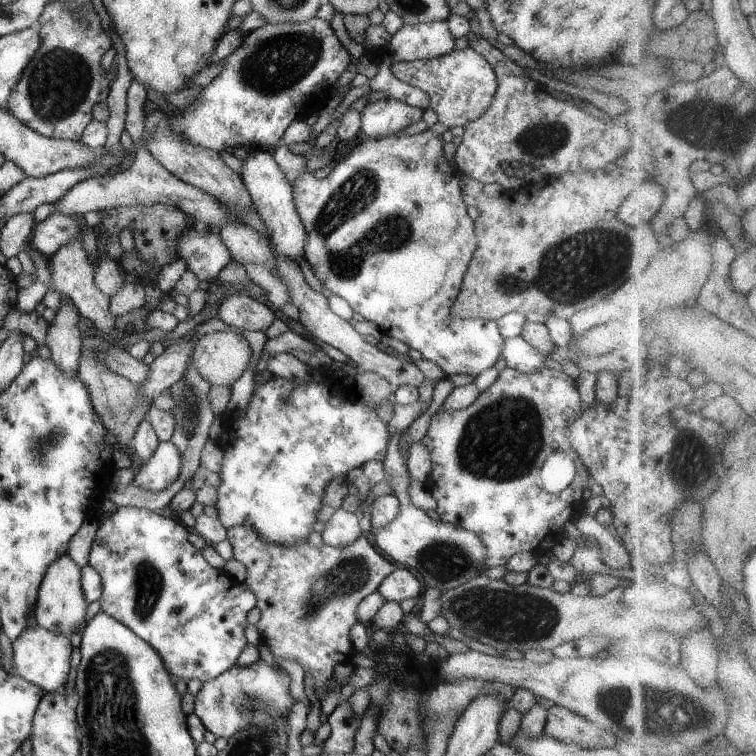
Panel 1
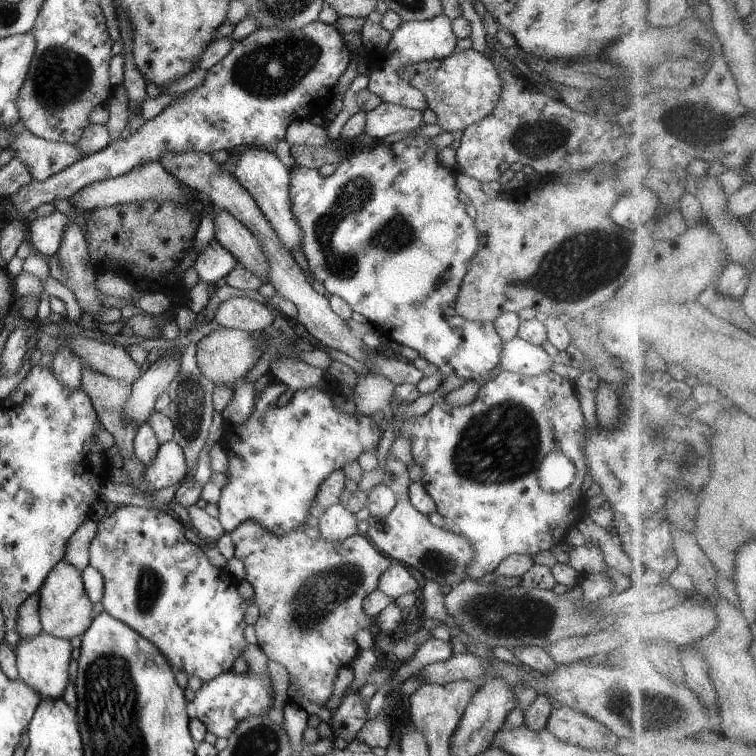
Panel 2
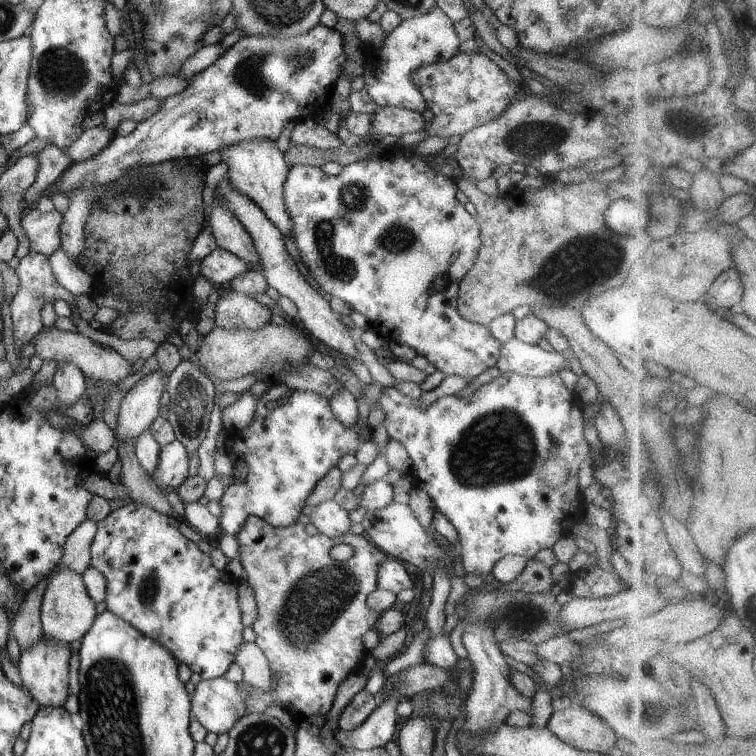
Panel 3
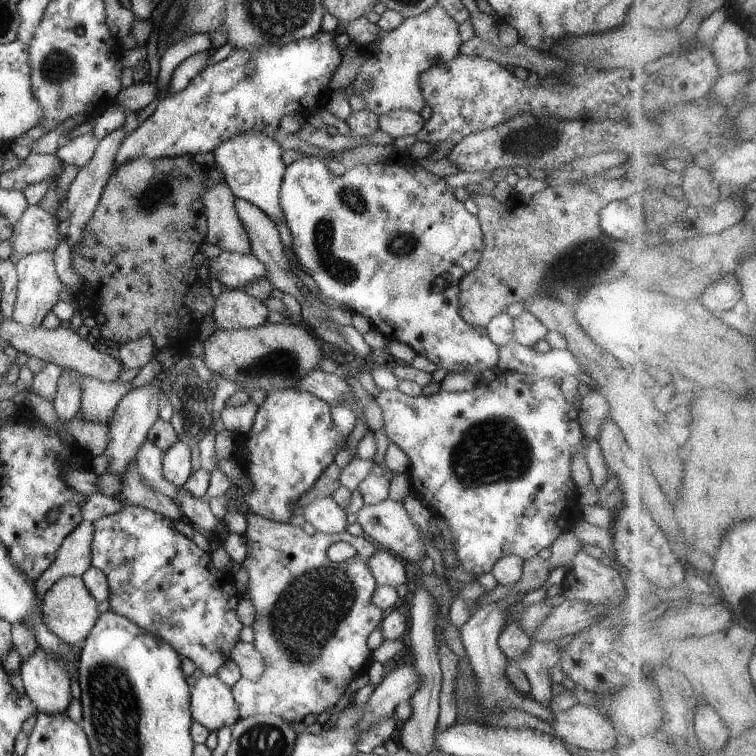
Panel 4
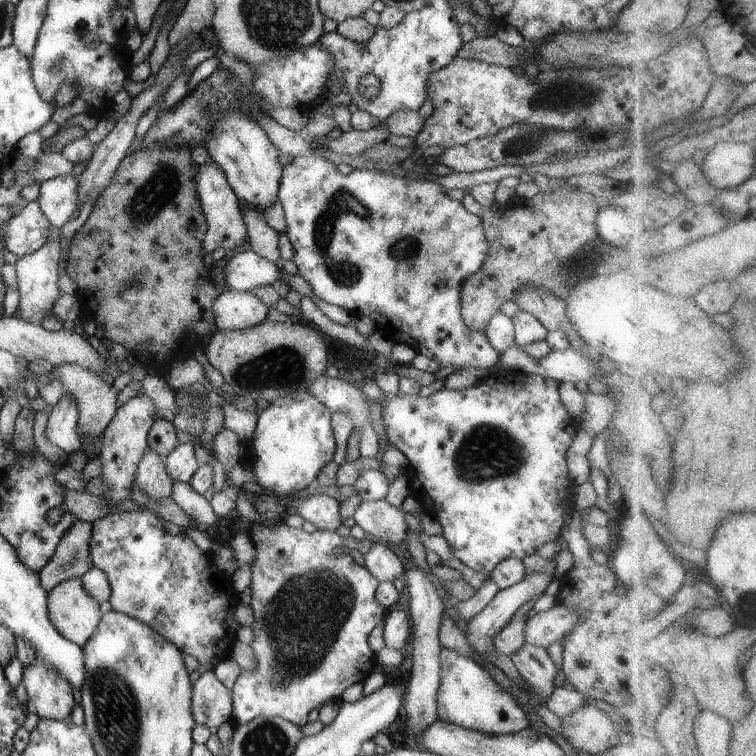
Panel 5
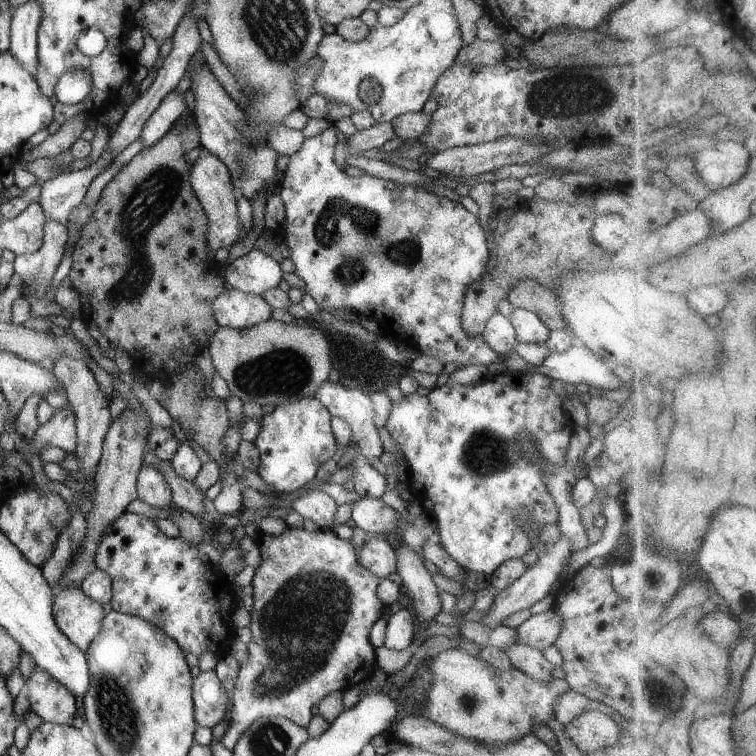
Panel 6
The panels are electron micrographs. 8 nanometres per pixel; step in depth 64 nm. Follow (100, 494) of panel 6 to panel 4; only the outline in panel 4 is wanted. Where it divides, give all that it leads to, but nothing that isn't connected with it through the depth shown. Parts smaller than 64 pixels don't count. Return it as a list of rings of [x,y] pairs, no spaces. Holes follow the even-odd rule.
[[[150,383],[128,391],[117,404],[113,417],[109,424],[109,436],[111,438],[104,454],[110,460],[110,473],[116,473],[123,482],[123,476],[127,466],[135,461],[139,446],[147,439],[152,425],[158,420],[158,406],[160,402],[161,386]]]

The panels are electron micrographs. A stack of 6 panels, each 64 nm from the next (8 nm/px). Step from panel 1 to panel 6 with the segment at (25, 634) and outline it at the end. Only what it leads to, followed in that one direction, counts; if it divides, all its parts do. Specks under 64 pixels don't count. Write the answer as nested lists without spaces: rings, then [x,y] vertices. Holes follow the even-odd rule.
[[[36,669],[26,680],[26,694],[30,701],[30,710],[43,721],[61,725],[72,725],[78,714],[75,696],[53,676]]]

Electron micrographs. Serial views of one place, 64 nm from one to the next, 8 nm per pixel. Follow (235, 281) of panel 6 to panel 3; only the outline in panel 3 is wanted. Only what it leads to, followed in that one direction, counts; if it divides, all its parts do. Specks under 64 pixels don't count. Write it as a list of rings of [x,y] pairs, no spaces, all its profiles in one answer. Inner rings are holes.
[[[217,246],[201,260],[199,272],[214,285],[230,282],[244,271],[252,270],[241,258]]]

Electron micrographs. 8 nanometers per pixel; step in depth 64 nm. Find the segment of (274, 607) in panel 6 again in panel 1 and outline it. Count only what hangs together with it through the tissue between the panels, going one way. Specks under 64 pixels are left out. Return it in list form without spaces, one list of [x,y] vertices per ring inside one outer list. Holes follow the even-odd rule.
[[[238,525],[227,529],[228,542],[233,548],[233,558],[244,564],[247,575],[244,584],[256,595],[261,618],[256,628],[261,643],[270,648],[272,654],[288,660],[296,660],[306,674],[307,690],[315,700],[321,700],[328,680],[334,678],[334,666],[347,664],[354,654],[349,630],[358,623],[357,606],[378,586],[398,565],[383,555],[368,534],[360,535],[352,544],[344,548],[334,548],[323,542],[319,547],[310,541],[302,541],[294,547],[283,547],[267,543],[259,538],[250,527]]]

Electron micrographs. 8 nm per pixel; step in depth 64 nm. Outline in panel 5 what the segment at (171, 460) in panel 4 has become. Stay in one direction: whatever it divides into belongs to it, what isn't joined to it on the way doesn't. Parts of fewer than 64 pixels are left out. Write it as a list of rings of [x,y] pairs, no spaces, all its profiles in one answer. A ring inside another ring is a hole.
[[[192,441],[176,445],[164,459],[166,472],[174,483],[187,483],[199,469]]]

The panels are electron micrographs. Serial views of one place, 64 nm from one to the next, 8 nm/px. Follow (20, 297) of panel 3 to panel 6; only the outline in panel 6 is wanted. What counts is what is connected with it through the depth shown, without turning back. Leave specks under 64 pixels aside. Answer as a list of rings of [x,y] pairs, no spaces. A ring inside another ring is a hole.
[[[46,219],[43,245],[32,254],[20,254],[14,259],[14,272],[18,273],[27,294],[38,300],[47,300],[46,294],[52,288],[52,278],[63,257],[67,225]]]

